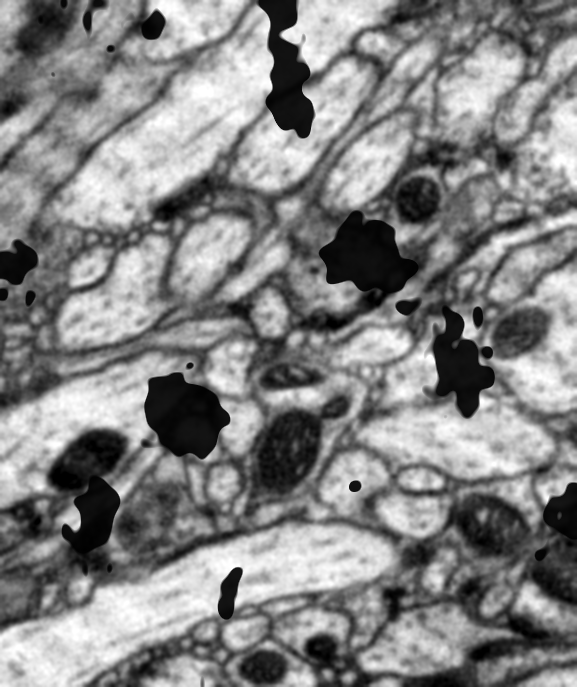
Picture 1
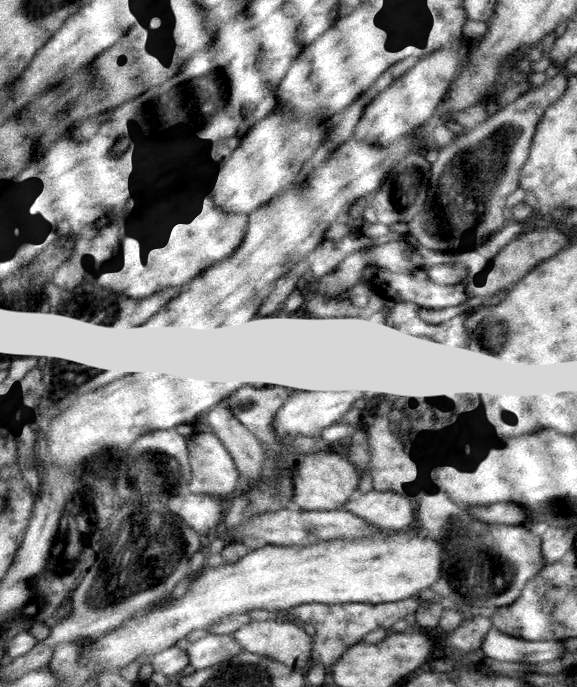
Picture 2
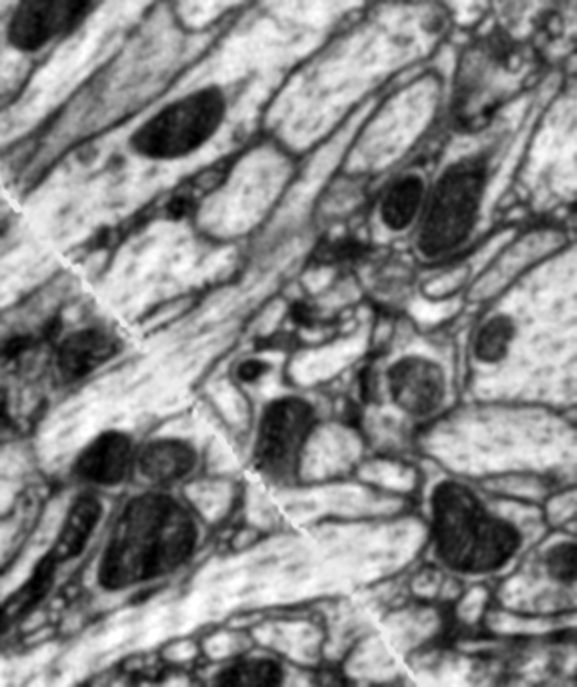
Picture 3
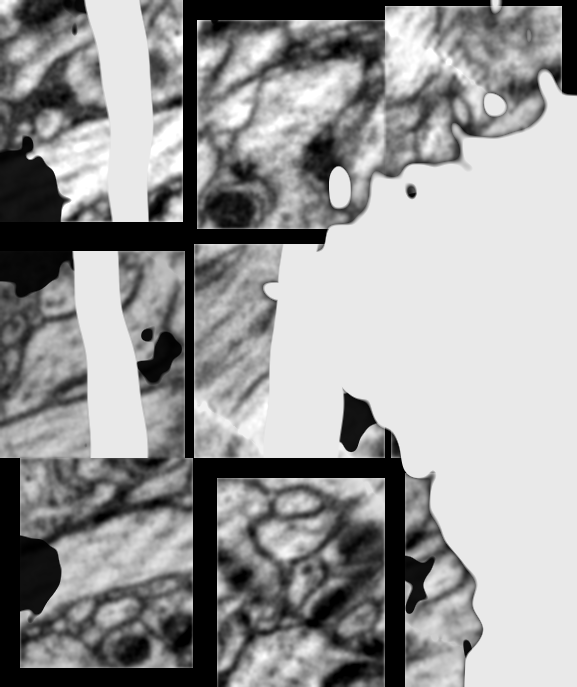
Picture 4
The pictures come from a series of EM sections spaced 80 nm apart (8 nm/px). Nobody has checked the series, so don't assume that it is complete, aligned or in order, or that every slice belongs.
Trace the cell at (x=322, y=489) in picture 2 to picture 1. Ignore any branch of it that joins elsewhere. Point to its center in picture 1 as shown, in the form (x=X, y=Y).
(x=354, y=474)

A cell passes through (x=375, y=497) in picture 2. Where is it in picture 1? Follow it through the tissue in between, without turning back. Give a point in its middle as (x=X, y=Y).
(x=419, y=480)

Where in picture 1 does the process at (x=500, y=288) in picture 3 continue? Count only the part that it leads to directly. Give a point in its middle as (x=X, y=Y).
(x=525, y=265)

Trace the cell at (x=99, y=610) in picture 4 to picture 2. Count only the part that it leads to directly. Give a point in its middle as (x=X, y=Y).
(x=211, y=650)

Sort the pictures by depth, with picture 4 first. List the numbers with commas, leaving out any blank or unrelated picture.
4, 1, 3, 2

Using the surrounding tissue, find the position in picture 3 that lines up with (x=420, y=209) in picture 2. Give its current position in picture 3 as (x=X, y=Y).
(x=414, y=224)

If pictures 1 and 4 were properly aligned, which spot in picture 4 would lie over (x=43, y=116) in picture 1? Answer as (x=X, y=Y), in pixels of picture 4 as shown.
(x=206, y=356)

